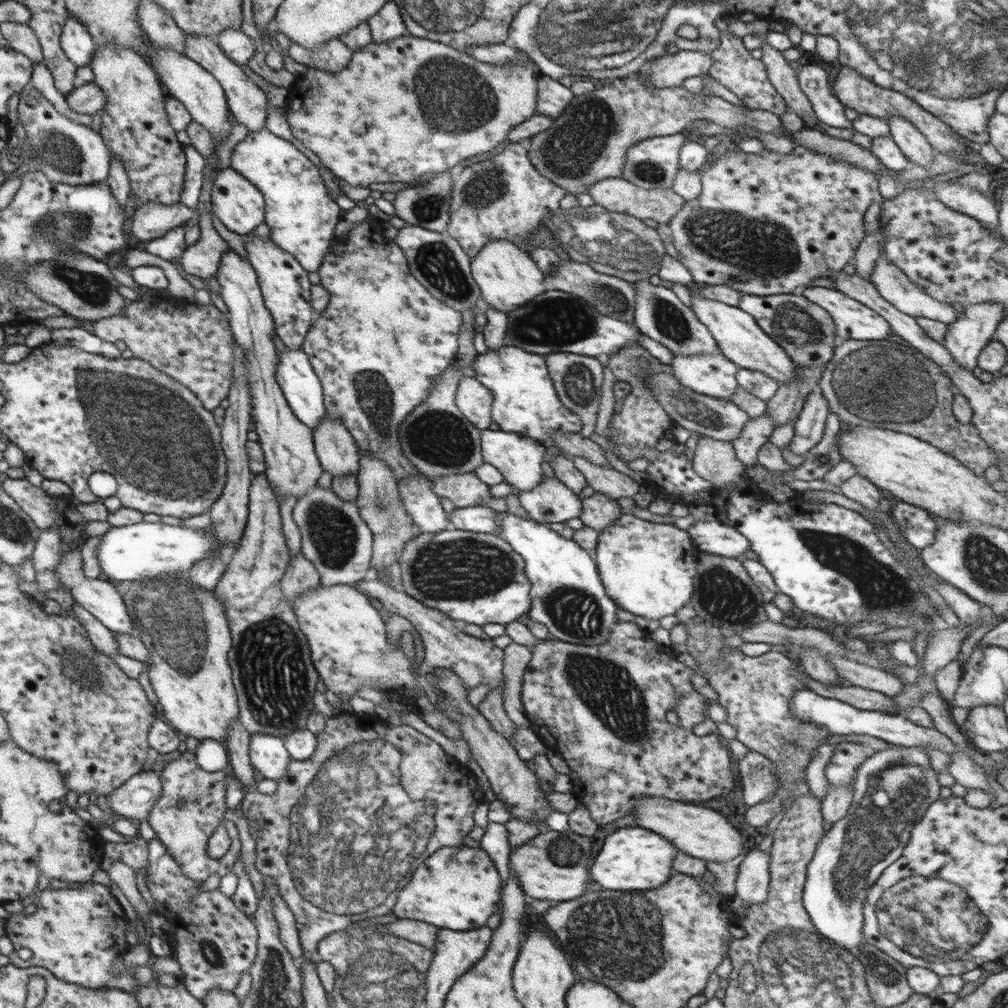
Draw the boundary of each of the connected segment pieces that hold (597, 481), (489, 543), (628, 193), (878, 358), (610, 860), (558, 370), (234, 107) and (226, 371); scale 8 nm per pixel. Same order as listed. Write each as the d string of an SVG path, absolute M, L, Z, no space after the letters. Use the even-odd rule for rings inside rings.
M581 457L571 459L575 469L586 478L587 484L596 493L604 494L617 502L619 498L632 498L639 492L639 484L610 466L600 467Z
M448 528L438 534L419 533L400 554L397 575L402 579L401 589L420 603L438 609L448 617L464 623L508 624L528 613L532 606L528 576L520 554L502 537L493 534L478 534L467 530Z
M610 176L604 178L604 180L598 180L598 182L592 182L592 186L588 186L586 190L592 198L595 204L604 206L606 210L610 212L620 212L620 214L626 214L628 216L634 216L638 220L654 220L654 222L666 225L671 222L674 214L681 210L685 205L685 198L682 198L678 193L670 188L640 188L632 182L622 177Z
M846 339L834 348L832 360L825 365L818 387L828 402L828 410L838 414L841 426L889 429L932 444L945 454L960 460L970 471L984 478L984 471L997 464L999 455L980 437L972 423L962 424L953 415L957 388L933 360L904 342L860 342Z
M627 826L615 830L605 838L602 852L590 866L592 878L608 890L656 890L668 882L675 873L672 862L678 848L662 835L640 826Z
M569 352L550 353L545 355L546 366L558 398L566 408L580 417L583 428L578 432L584 439L590 437L596 429L598 406L602 396L603 360Z
M185 34L184 37L186 37L186 56L195 59L200 66L211 71L219 80L219 84L227 95L227 103L236 122L244 124L249 132L260 132L260 130L266 129L266 118L268 118L272 107L267 95L246 77L242 66L236 64L234 60L230 60L223 50L220 50L220 46L218 46L214 37L190 36L188 34Z
M154 296L132 302L120 314L102 318L96 334L106 342L125 342L136 358L151 363L164 374L189 387L203 399L208 410L216 410L230 396L235 384L235 352L232 352L232 331L228 318L214 304L194 303L159 308L151 304Z

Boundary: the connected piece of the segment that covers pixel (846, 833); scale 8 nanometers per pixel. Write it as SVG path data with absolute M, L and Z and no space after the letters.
M897 746L874 752L858 766L854 778L852 804L848 814L834 822L830 830L820 838L812 860L806 868L802 902L812 925L817 933L828 942L837 943L840 948L854 956L865 946L864 900L868 889L880 878L880 874L902 856L903 849L909 841L912 827L926 814L926 809L939 799L940 783L938 773L925 753L932 746Z

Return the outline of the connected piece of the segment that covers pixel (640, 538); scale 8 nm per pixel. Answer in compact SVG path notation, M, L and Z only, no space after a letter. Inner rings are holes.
M624 513L612 526L598 534L598 544L594 550L594 559L608 596L628 612L648 620L660 620L664 616L674 616L676 612L689 604L694 596L694 578L697 572L697 560L700 550L692 545L688 531L674 524L654 523Z

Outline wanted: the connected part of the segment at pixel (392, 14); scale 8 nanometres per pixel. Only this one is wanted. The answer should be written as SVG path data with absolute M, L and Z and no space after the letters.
M388 1L372 19L367 21L373 36L373 43L389 42L406 32L399 6Z

